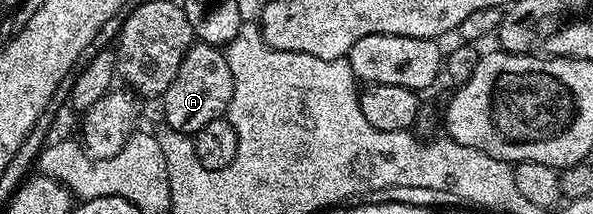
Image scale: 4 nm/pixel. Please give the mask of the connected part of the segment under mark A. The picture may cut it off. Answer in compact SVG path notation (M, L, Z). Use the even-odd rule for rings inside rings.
M193 42L186 57L182 57L182 65L178 65L174 81L170 81L170 89L166 89L162 96L167 130L195 136L197 131L210 125L210 121L221 118L227 112L233 93L234 77L230 73L227 54L209 43Z

